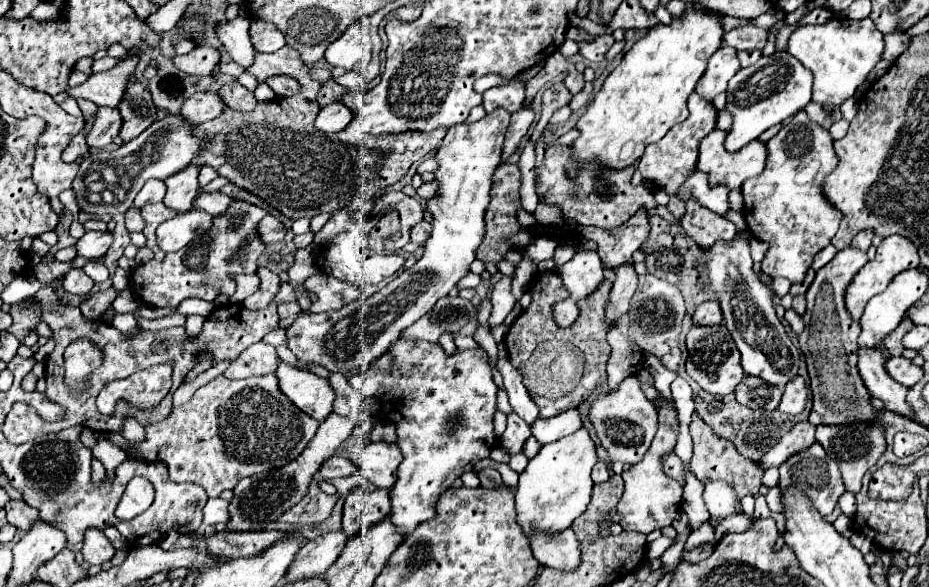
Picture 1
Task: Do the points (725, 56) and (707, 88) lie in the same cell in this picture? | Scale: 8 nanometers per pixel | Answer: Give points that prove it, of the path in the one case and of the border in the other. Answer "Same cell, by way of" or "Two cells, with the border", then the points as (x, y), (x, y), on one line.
Same cell, by way of (716, 71)

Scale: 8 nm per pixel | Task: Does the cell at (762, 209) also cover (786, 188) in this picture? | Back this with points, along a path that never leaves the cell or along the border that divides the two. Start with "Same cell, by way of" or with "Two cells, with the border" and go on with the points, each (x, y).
Same cell, by way of (773, 203)

